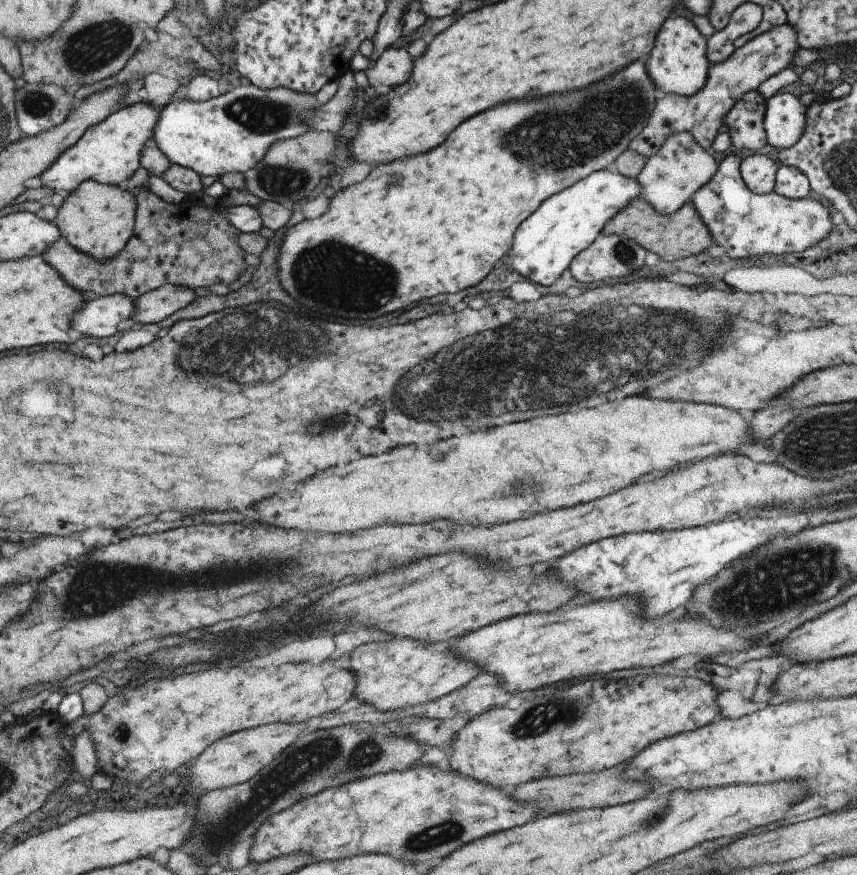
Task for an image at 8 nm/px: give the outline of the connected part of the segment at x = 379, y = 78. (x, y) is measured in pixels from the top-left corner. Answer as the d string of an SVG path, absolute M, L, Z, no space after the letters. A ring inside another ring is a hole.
M403 48L384 50L379 58L372 61L367 72L367 82L377 94L387 94L391 88L403 84L411 72L411 56Z

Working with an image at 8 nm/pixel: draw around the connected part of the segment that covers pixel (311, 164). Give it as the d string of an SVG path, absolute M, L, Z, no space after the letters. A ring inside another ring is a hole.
M309 131L308 133L276 142L259 164L242 175L246 178L248 192L262 201L275 201L282 205L292 205L313 195L318 188L321 176L326 176L326 165L334 166L335 147L337 146L336 133L329 131Z

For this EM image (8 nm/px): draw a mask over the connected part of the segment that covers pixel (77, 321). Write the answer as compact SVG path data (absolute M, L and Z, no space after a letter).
M119 293L96 296L72 317L72 328L93 338L115 336L117 324L133 315L134 299L131 297Z

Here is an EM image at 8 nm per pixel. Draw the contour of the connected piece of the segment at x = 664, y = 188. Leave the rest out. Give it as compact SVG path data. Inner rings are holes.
M682 132L668 136L660 149L644 162L635 179L640 184L640 197L645 199L656 213L670 216L678 211L683 203L688 202L698 188L709 182L717 167L711 152L703 150L692 135Z

